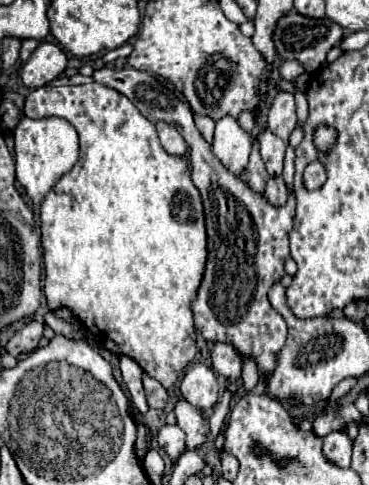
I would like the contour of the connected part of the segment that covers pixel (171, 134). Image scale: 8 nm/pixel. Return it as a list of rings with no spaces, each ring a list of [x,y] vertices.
[[[157,122],[157,134],[159,134],[159,140],[161,140],[161,146],[173,154],[173,156],[183,156],[187,152],[187,144],[185,140],[181,138],[181,134],[177,132],[175,126],[167,124],[167,122]]]

